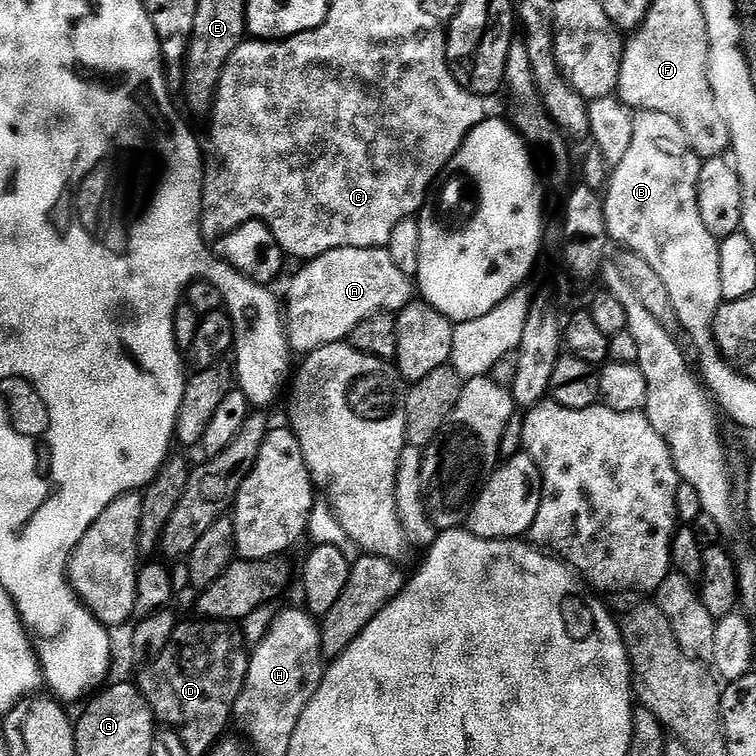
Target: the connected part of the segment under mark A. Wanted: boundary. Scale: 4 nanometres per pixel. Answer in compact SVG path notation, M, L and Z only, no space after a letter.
M387 247L330 250L300 266L296 277L292 280L292 285L288 288L286 331L290 347L293 353L307 354L322 346L347 341L351 337L354 326L358 326L358 322L366 322L366 318L376 316L379 312L389 314L401 312L406 305L412 303L413 299L413 281L406 274L402 274L398 266L394 266L394 258L390 258Z

